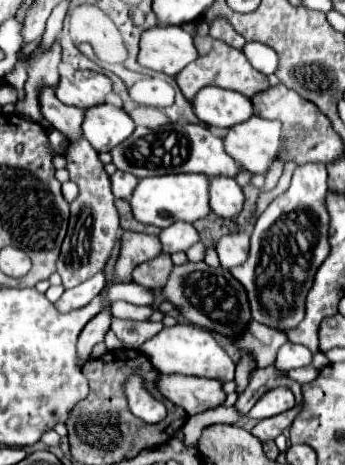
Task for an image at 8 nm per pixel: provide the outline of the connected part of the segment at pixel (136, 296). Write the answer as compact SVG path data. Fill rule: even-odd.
M136 283L112 285L110 291L108 291L108 299L110 301L124 299L124 301L130 301L130 303L136 303L136 305L154 305L154 301L156 301L156 297L150 289L144 289L142 285L136 285Z

